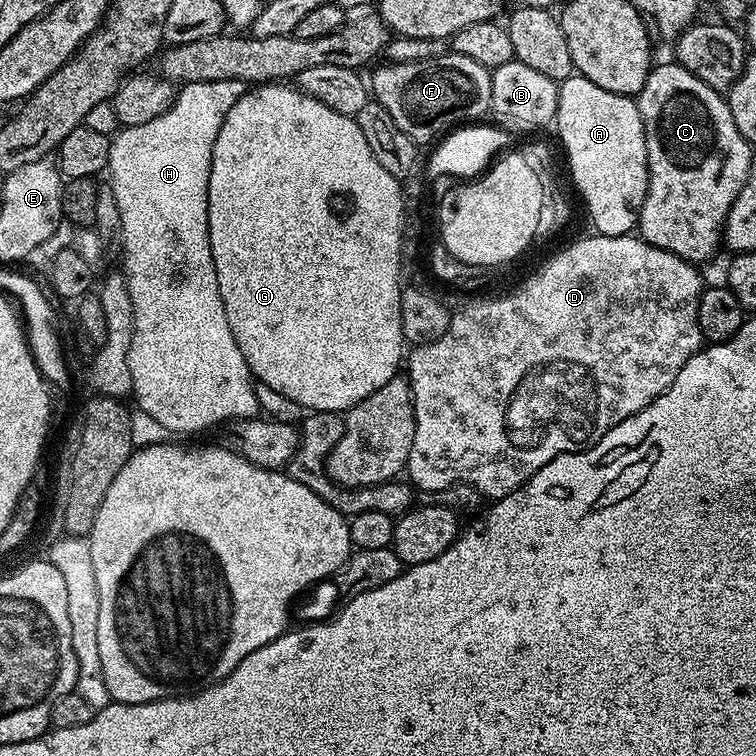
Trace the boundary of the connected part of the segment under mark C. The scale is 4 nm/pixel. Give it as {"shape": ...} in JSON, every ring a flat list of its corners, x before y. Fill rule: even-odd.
{"shape":[[669,62,669,64,657,63,653,67,646,78,646,86,640,91,638,103,640,105,640,113,644,119,646,154,648,155,648,189,646,190,646,198,642,202,642,210,640,211,638,235,640,239,654,245,655,248,672,252,674,255,681,256,689,262,708,260,715,254,716,247,721,247,724,224,728,220,730,206,734,206,734,198,738,198,738,194,750,174,750,166,754,163,754,156,752,156,752,152,754,152,753,145,748,144,746,138,742,138,742,134,738,134,738,126,734,126,734,118,730,114,730,106,727,99,721,93,714,91,710,86,706,86,706,82,702,82,690,70,686,70,682,65,675,62]]}

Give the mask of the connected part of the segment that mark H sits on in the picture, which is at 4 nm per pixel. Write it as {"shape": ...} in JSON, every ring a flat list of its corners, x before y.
{"shape":[[223,80,222,82,194,82,183,85,176,93,176,100,158,118,150,118,150,122,142,122,142,126,121,127,111,137,110,158,107,175,112,175,110,187,114,194,114,202,118,202,118,214,122,214,122,249,124,248,124,266,122,273,129,288,130,301,133,303,134,338,130,342,128,361,130,362,130,378,132,379,132,396,136,404,156,424,161,424,168,432,204,432,215,424,227,425,234,420,251,420,260,412,260,403,256,397,256,384,252,371,246,366,246,358,242,358,242,350,238,350,238,342,234,342,234,334,230,334,230,322,226,322,226,306,222,306,222,294,218,290,218,274,214,270,214,254,210,250,210,230,208,229,208,183,212,169,212,151,214,138,218,138,218,130,222,130,222,122,226,122,226,114,230,114,230,106,242,98,246,86,240,80]]}

